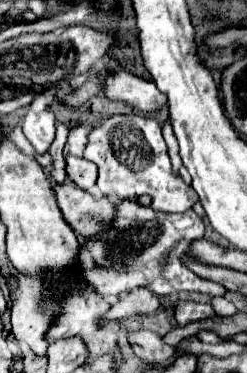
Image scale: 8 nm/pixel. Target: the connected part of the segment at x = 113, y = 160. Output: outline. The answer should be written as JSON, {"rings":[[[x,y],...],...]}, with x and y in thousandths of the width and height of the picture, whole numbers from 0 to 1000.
{"rings":[[[470,306],[381,338],[356,359],[340,424],[397,445],[397,504],[453,542],[599,520],[615,558],[648,568],[753,568],[802,542],[802,520],[769,493],[704,461],[680,397],[632,311],[591,306]]]}

